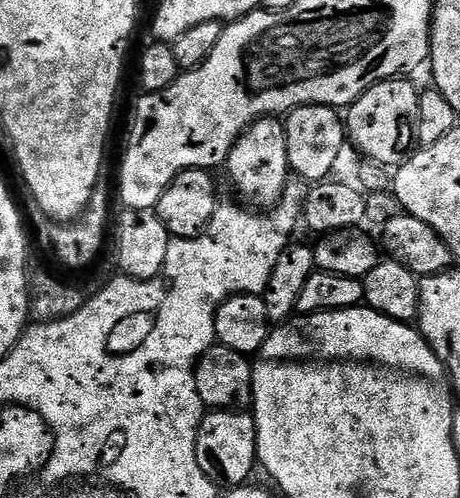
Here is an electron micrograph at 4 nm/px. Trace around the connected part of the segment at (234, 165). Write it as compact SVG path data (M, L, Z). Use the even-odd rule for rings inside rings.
M262 117L248 126L226 156L224 169L230 172L230 181L238 188L243 206L254 211L273 209L292 177L285 124L274 117Z

